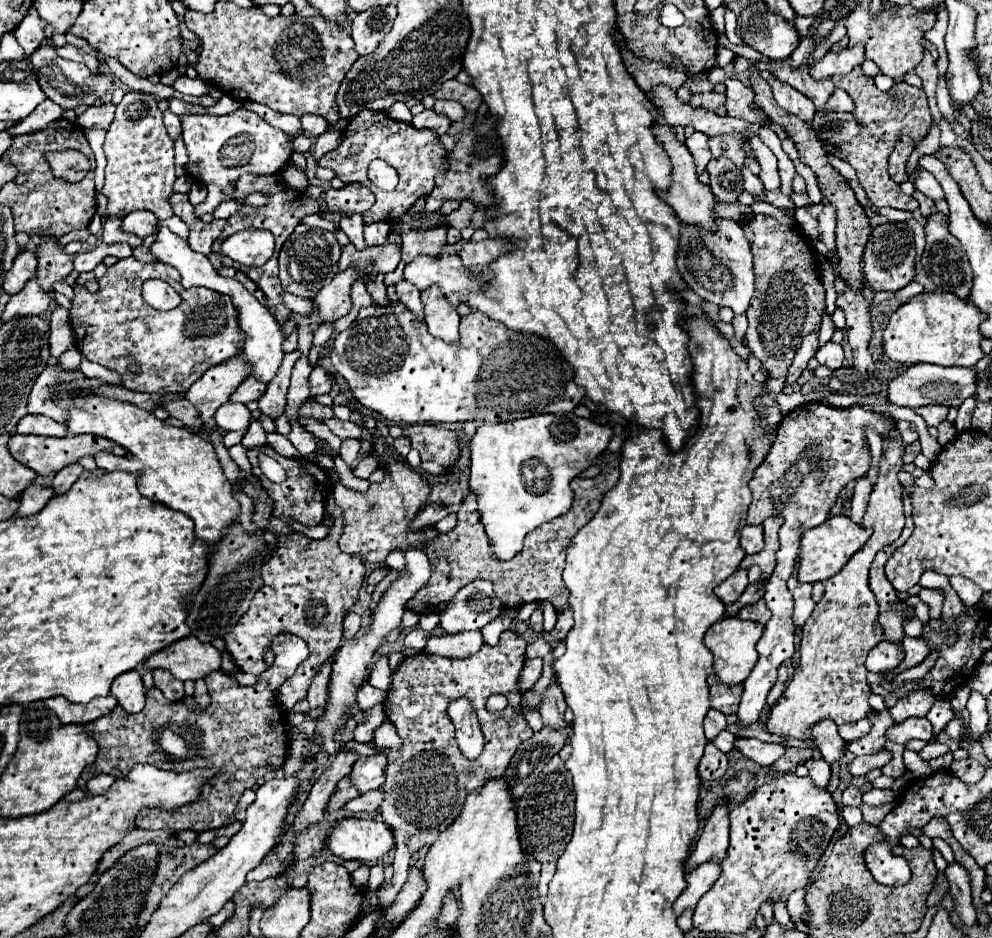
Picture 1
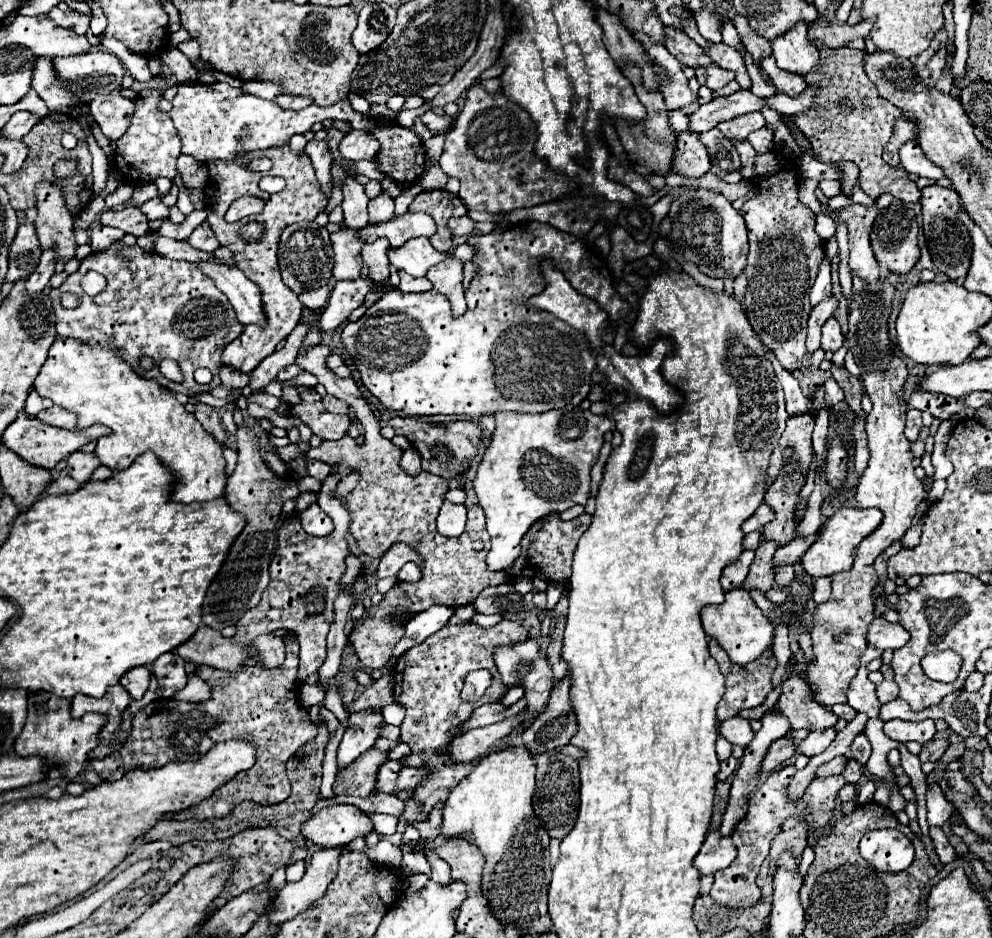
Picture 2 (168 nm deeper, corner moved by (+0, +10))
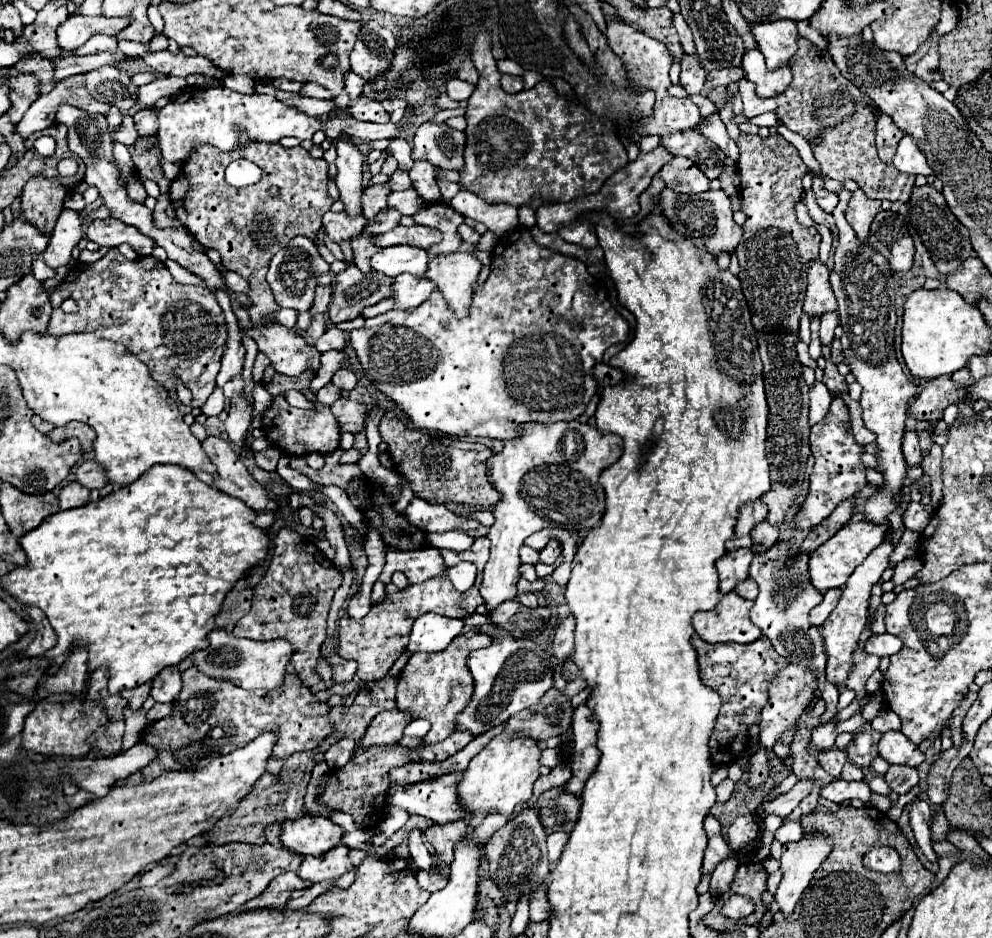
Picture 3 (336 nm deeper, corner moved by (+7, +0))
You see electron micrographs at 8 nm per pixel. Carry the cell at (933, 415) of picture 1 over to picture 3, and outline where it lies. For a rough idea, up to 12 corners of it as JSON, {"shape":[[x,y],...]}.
{"shape":[[933,378],[911,402],[909,416],[937,422],[969,388]]}

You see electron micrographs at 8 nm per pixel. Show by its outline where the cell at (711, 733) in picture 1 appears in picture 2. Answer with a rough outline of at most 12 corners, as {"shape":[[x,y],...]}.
{"shape":[[716,720],[716,752],[724,760],[732,754],[732,744],[720,734]]}

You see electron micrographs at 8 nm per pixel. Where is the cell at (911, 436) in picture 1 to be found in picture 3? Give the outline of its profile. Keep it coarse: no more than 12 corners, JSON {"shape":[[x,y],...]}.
{"shape":[[905,432],[903,454],[909,468],[921,464],[921,448],[915,432]]}

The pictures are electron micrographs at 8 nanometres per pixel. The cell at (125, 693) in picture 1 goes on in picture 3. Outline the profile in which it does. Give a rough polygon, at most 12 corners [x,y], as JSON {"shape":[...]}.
{"shape":[[151,686],[121,690],[131,710],[139,710],[151,692]]}

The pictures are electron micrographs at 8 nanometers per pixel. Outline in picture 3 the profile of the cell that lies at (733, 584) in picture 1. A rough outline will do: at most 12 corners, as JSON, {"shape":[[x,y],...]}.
{"shape":[[751,548],[727,552],[715,562],[723,594],[749,576]]}

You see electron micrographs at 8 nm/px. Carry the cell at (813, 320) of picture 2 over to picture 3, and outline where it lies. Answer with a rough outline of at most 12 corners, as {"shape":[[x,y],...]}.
{"shape":[[809,262],[803,312],[809,316],[837,310],[829,270]]}

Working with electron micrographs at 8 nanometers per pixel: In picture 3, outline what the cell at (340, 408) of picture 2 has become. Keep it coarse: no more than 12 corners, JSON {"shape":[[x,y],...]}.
{"shape":[[339,398],[331,412],[343,432],[359,434],[365,426],[367,406]]}

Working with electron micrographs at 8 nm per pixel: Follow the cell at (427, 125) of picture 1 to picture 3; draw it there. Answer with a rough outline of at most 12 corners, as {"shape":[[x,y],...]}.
{"shape":[[427,122],[413,140],[413,160],[463,170],[465,132]]}

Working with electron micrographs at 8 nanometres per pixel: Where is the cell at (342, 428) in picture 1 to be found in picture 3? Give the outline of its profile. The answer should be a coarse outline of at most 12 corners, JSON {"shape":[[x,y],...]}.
{"shape":[[313,370],[263,386],[265,438],[289,456],[331,454],[341,432],[329,406],[289,406],[285,390],[309,390]]}

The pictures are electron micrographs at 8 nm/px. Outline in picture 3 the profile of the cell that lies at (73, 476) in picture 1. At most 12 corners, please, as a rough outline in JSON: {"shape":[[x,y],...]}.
{"shape":[[95,460],[77,468],[77,482],[93,490],[109,482]]}

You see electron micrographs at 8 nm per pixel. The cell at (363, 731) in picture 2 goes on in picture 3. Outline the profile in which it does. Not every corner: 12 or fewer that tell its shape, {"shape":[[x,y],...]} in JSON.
{"shape":[[399,708],[377,714],[357,748],[403,738],[411,714]]}

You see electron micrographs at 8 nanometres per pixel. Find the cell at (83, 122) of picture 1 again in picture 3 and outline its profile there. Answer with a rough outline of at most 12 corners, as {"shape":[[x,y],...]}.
{"shape":[[123,116],[121,130],[111,138],[129,146],[139,138],[133,118]]}

